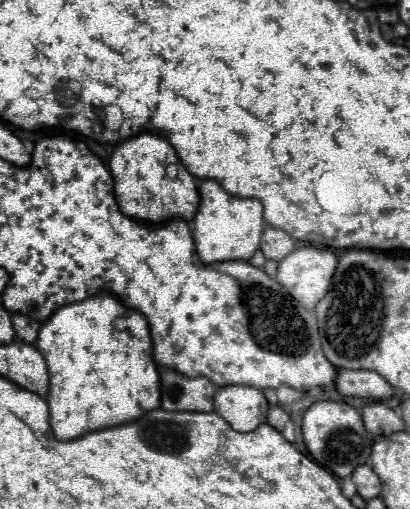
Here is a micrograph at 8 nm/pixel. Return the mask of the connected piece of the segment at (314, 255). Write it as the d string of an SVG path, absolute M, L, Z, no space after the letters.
M303 246L293 250L289 256L285 256L285 260L279 262L279 270L277 270L277 282L299 302L305 304L305 308L313 310L317 306L317 302L325 296L325 292L329 290L333 272L337 266L337 258L331 250L327 248L315 248L315 246Z

